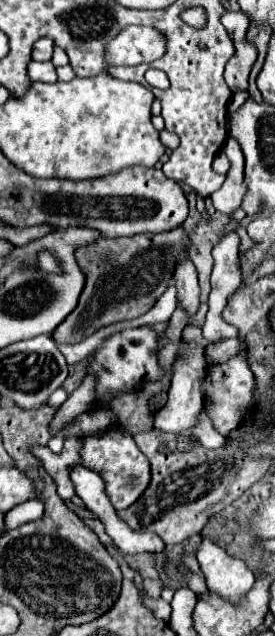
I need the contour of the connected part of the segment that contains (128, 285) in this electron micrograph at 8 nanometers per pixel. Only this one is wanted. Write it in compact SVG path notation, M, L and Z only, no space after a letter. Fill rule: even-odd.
M184 226L164 234L138 234L132 238L102 238L96 244L76 250L76 260L86 276L78 306L54 330L56 342L80 342L94 330L112 322L136 318L152 308L172 282L172 268L180 256L188 256L190 238ZM166 248L166 262L164 262Z

